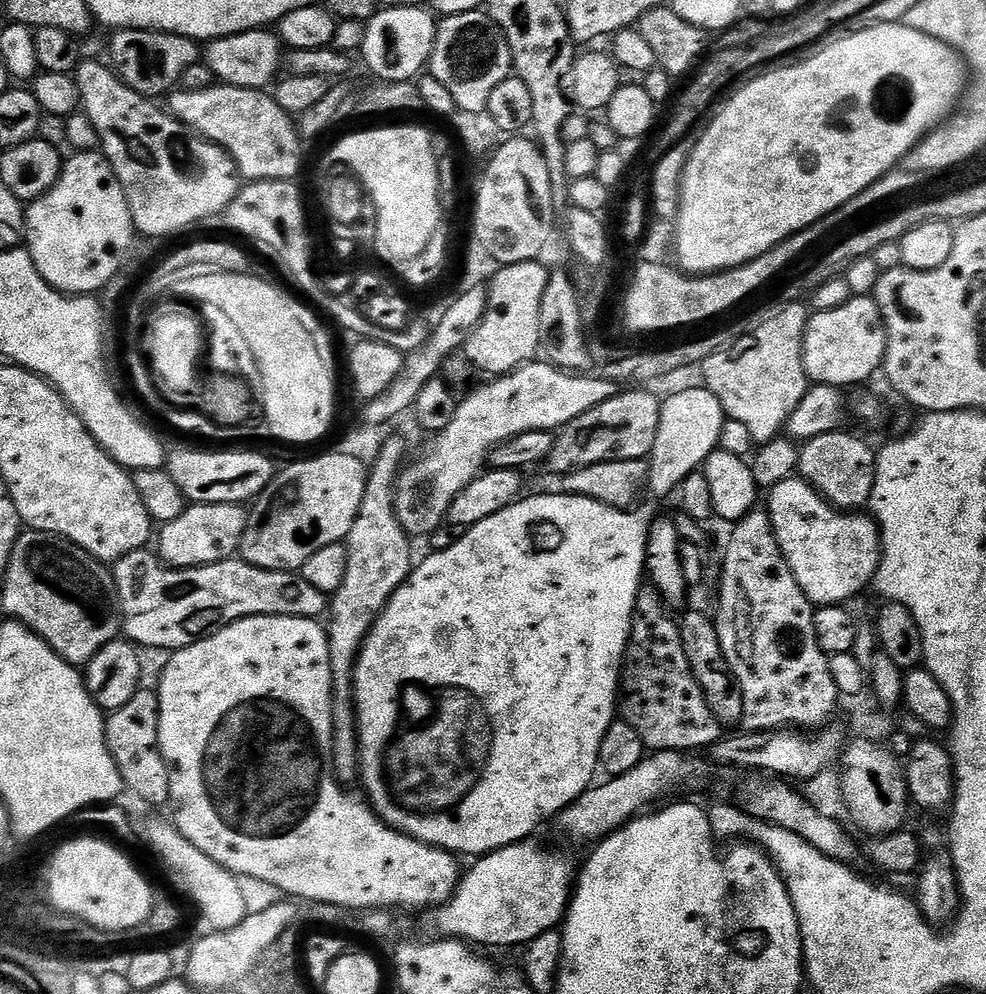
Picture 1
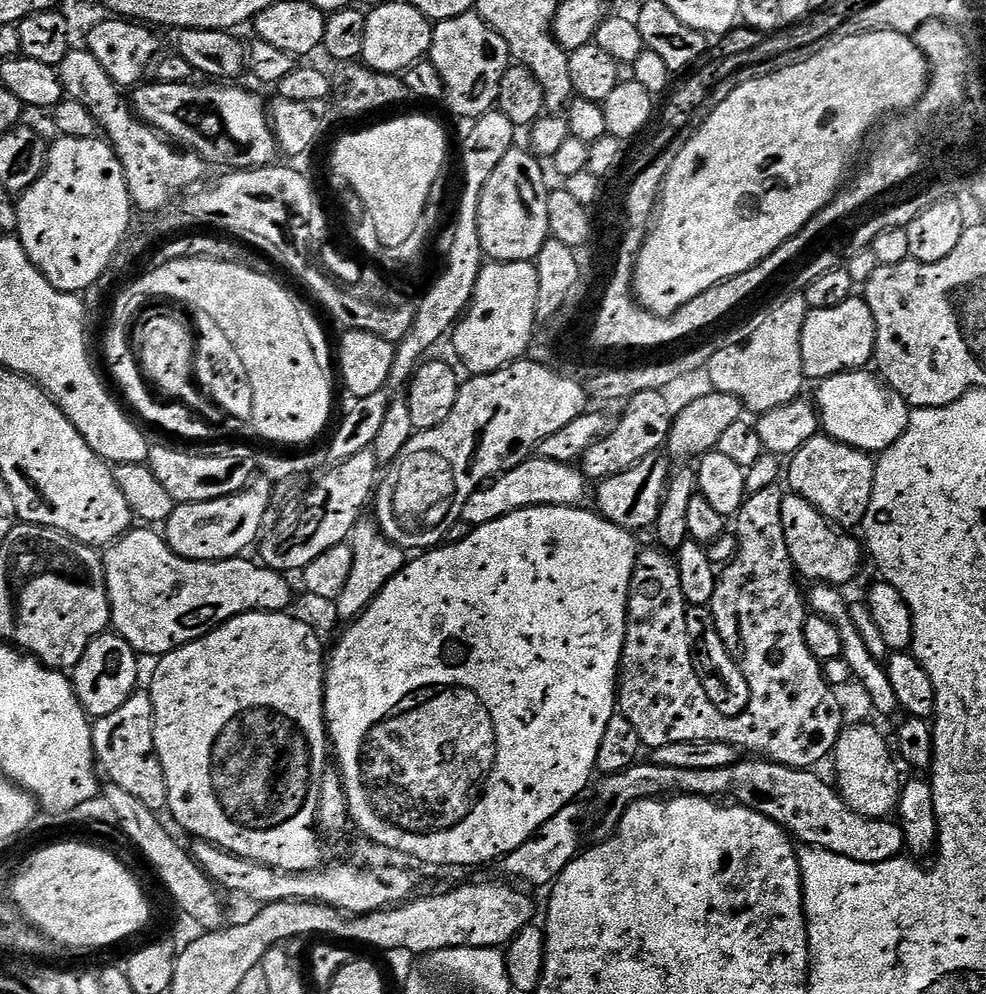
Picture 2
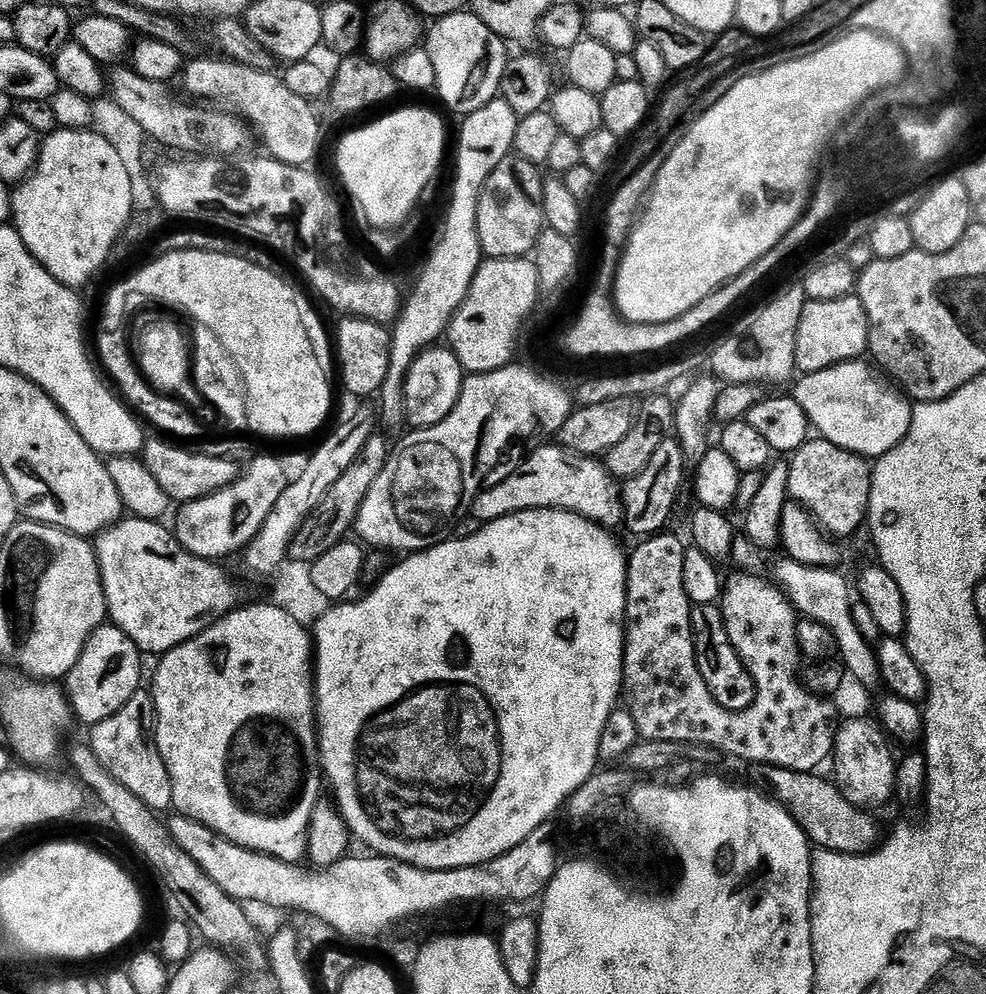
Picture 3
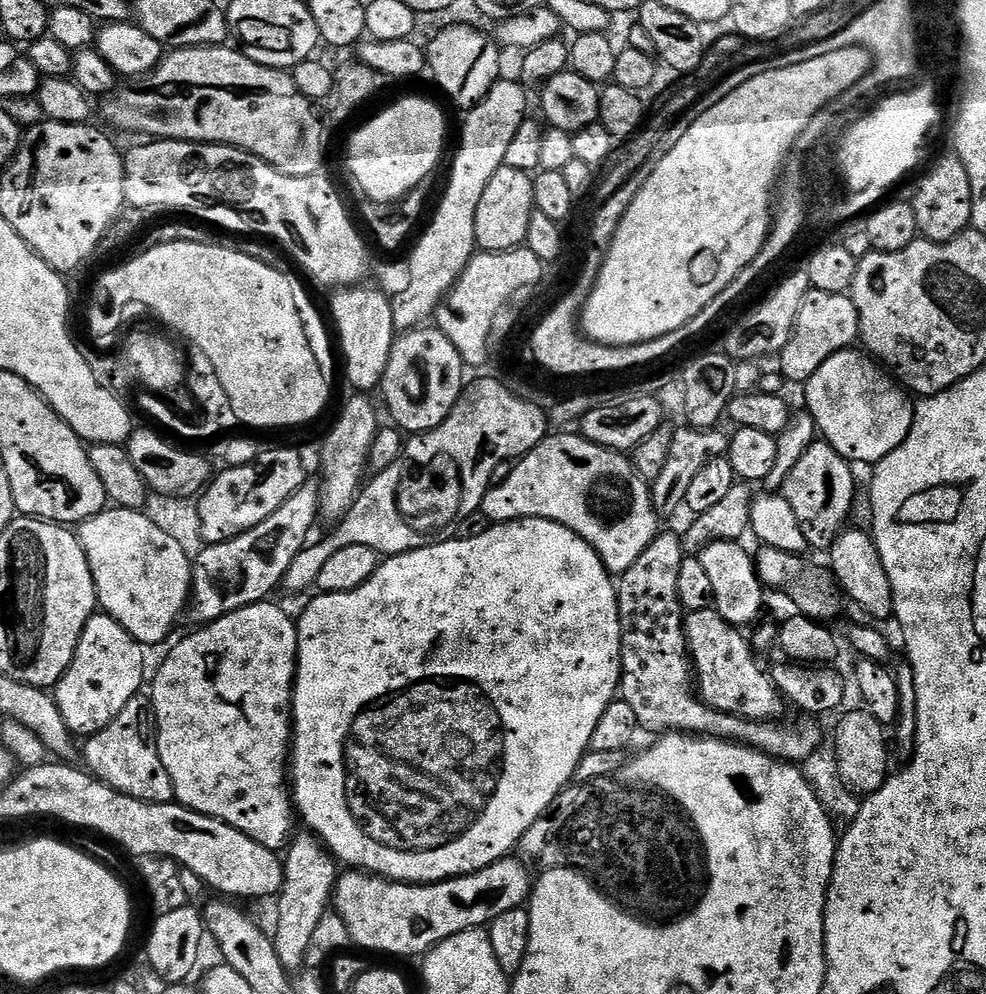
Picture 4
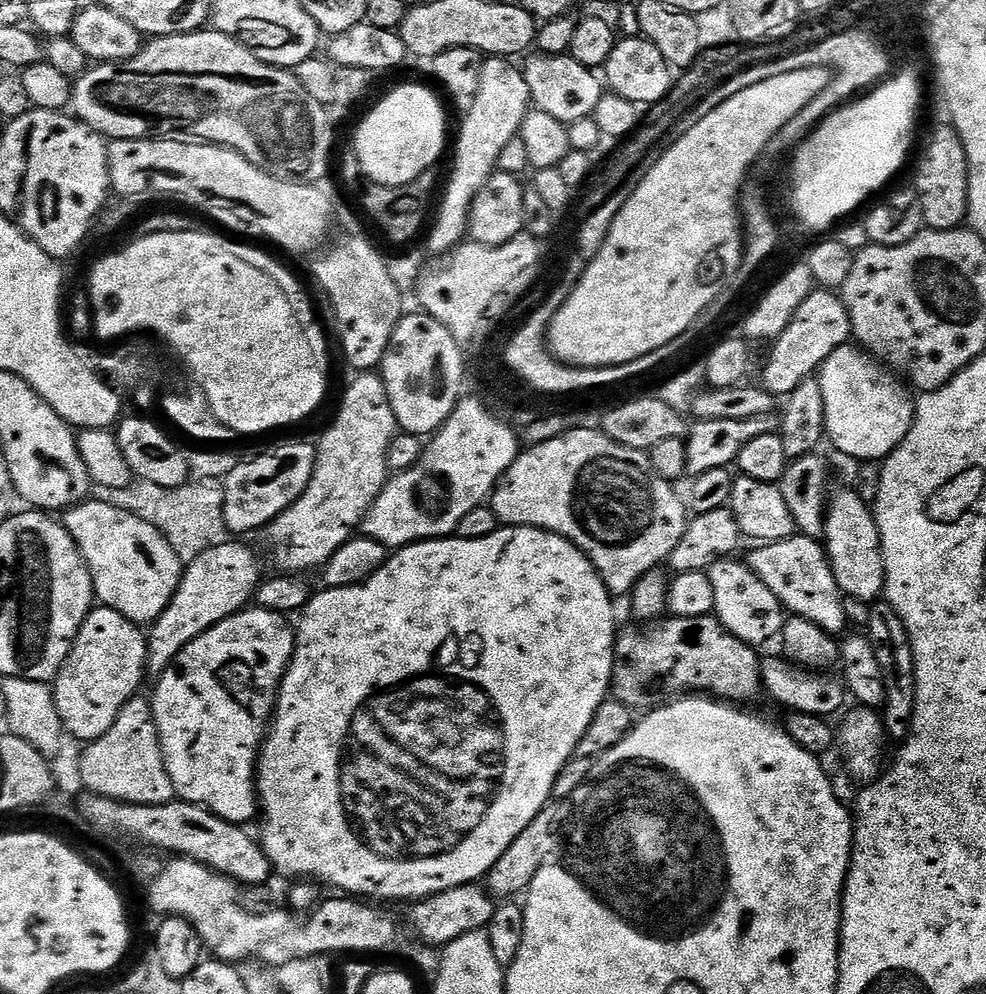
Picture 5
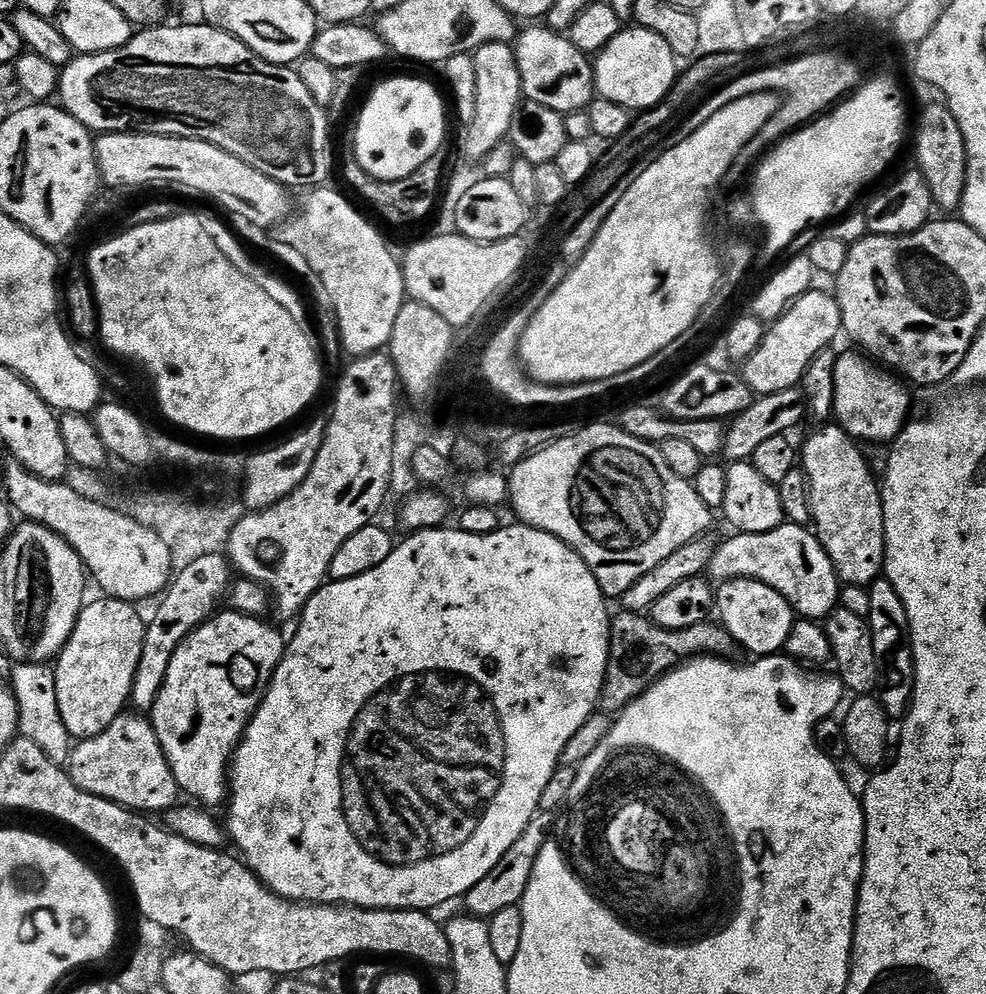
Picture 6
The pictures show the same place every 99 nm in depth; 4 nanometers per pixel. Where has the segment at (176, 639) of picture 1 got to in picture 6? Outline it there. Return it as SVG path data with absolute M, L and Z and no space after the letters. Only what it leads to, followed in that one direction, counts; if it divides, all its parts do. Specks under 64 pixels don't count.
M8 462L4 468L4 488L8 491L7 503L17 517L44 524L68 541L83 560L87 575L96 579L105 597L141 602L151 596L159 597L167 589L174 575L172 555L154 530L125 516L117 508L82 498L67 482L44 480L15 462Z

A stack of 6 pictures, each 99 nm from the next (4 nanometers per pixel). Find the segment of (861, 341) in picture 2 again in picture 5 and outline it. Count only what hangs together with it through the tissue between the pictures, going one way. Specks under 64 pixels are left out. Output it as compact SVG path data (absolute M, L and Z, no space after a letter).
M813 290L798 306L790 326L771 345L772 353L764 364L763 388L777 398L786 398L803 380L819 373L830 354L849 343L851 336L852 323L843 299L832 290Z

